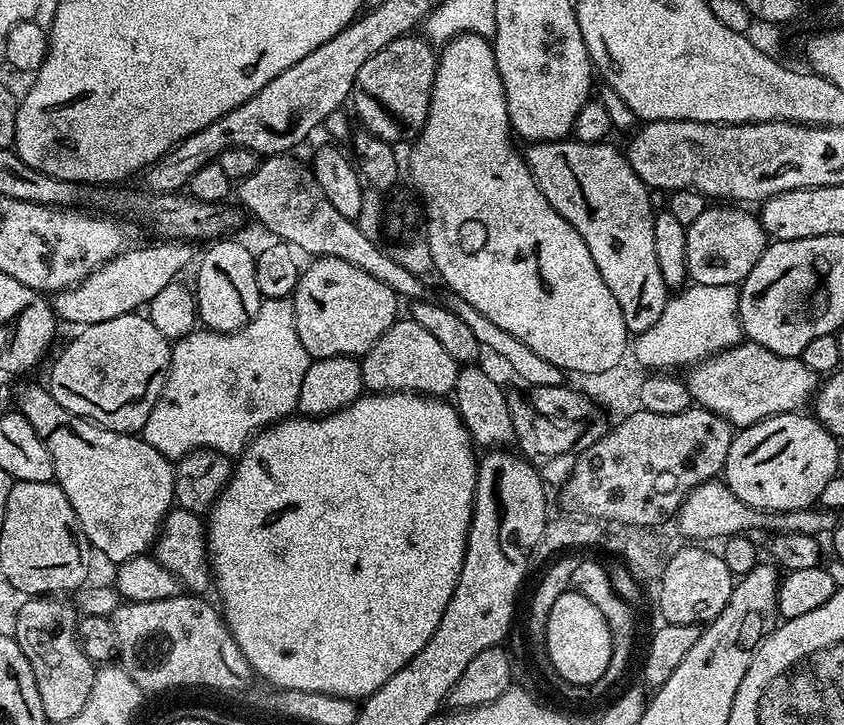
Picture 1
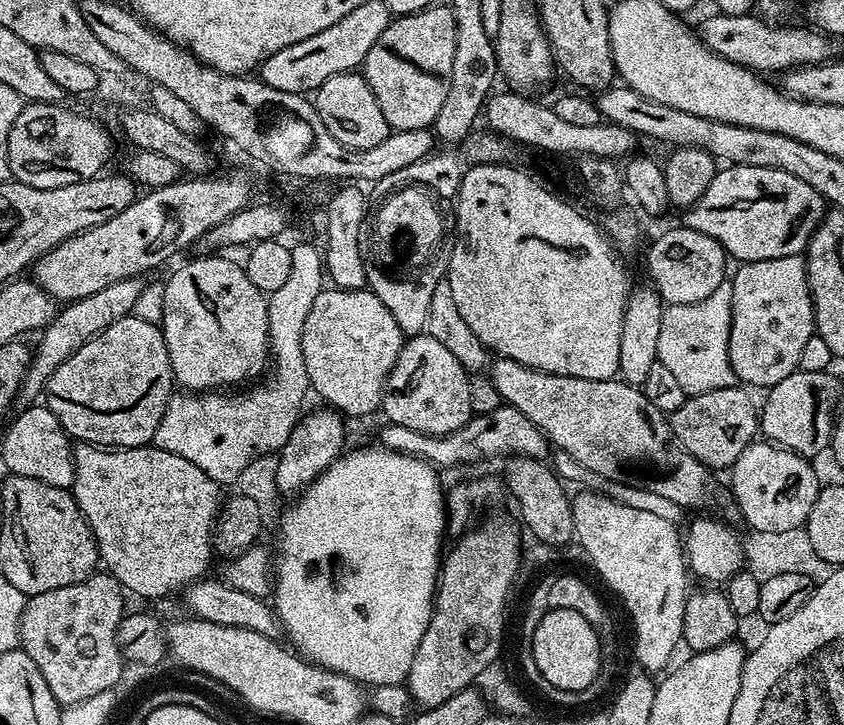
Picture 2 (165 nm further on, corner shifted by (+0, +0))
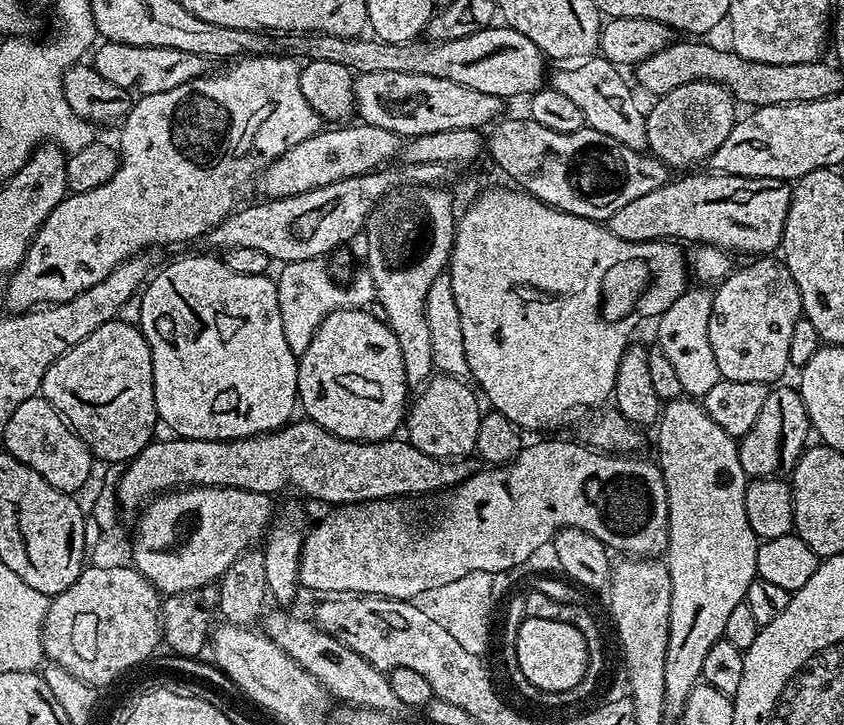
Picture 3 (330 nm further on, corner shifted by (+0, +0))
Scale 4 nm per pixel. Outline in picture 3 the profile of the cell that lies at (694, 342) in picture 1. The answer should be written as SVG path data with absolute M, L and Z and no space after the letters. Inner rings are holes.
M689 287L655 321L655 343L674 365L674 371L682 382L685 397L702 398L722 379L718 370L718 358L714 358L714 350L710 350L710 314L713 295L711 287Z

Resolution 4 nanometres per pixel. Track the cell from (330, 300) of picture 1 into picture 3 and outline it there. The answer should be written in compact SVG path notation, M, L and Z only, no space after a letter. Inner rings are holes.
M363 307L335 308L316 328L310 346L298 358L298 397L303 415L318 426L330 430L338 438L378 442L390 440L401 431L410 404L406 370L402 366L402 350L398 338L379 315L371 316Z

